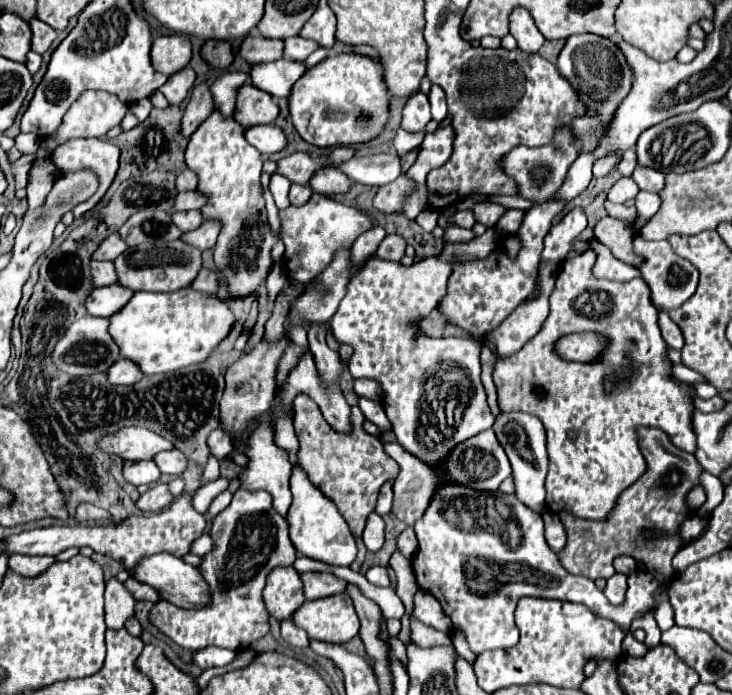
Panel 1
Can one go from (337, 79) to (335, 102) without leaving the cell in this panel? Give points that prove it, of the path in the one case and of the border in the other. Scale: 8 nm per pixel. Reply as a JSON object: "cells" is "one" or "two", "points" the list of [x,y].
{"cells":"one","points":[[334,89]]}

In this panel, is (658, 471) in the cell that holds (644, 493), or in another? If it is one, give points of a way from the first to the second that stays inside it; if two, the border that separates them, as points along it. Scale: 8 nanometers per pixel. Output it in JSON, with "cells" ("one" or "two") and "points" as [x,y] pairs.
{"cells":"one","points":[[646,482]]}

